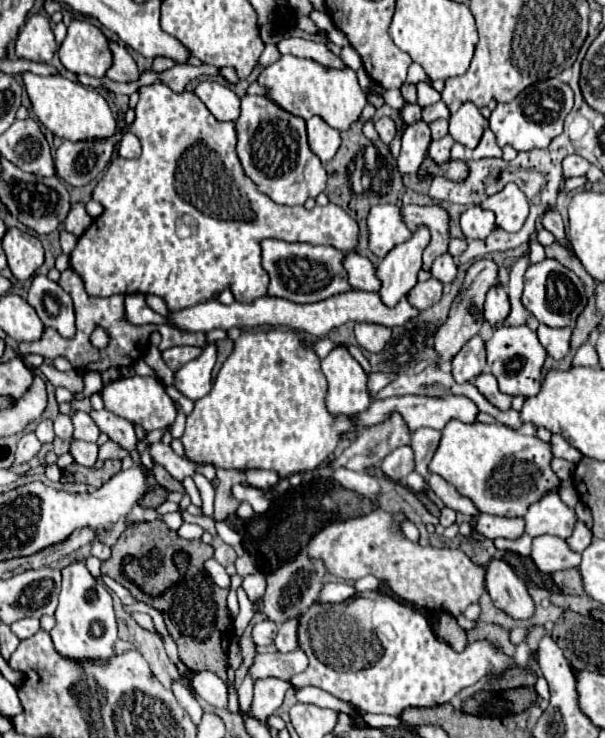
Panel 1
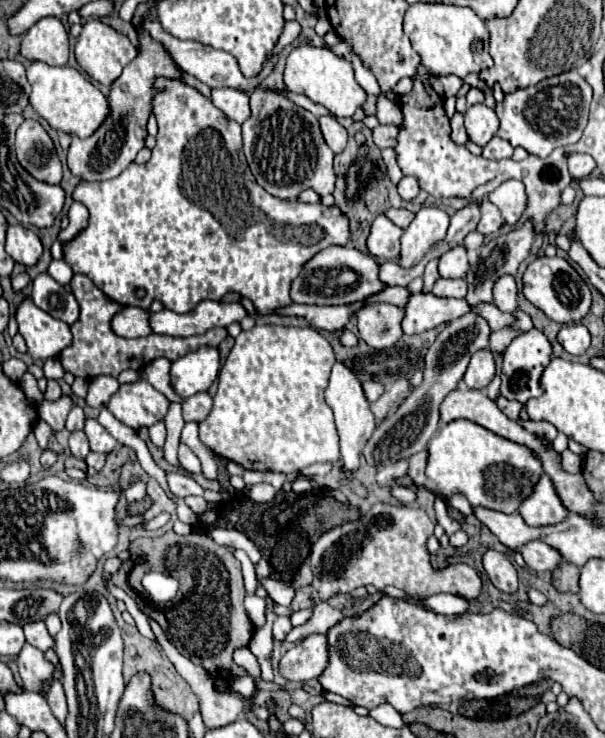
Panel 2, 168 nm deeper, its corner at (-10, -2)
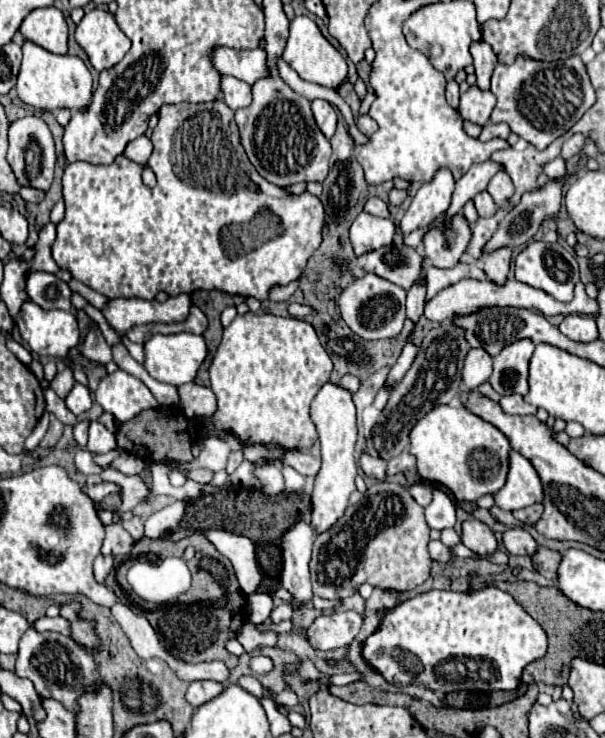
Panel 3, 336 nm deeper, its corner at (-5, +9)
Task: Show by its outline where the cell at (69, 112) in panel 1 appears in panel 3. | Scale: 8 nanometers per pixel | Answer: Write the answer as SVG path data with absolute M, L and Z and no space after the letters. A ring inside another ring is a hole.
M25 42L23 44L23 62L17 78L17 96L33 106L35 110L59 110L59 108L73 108L79 112L85 112L91 102L91 92L93 92L93 78L89 68L83 64L81 58L77 56L57 56L47 52L45 48Z

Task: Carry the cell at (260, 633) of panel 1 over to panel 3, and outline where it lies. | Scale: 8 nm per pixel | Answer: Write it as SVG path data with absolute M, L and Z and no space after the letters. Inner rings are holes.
M287 602L279 604L279 606L271 612L273 624L279 624L279 622L283 622L283 620L289 620L291 616L293 616L293 608L291 608L291 604L287 604Z

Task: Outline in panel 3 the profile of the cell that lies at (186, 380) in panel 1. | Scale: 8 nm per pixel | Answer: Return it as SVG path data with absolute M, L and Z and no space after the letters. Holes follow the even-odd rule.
M189 332L181 334L155 334L145 342L145 370L159 382L167 382L173 386L181 386L187 382L193 382L197 376L199 366L203 364L207 356L207 344L203 336L195 336Z

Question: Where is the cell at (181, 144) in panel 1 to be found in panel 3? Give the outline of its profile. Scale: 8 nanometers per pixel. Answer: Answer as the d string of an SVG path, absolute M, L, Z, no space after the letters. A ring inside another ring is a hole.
M213 100L213 102L201 102L201 104L165 104L159 110L159 124L153 128L153 154L147 162L147 168L151 168L157 176L157 184L153 188L145 186L141 180L143 174L143 166L125 158L125 156L117 156L117 160L111 166L93 166L87 162L73 162L65 168L63 174L63 196L65 196L65 218L57 224L57 238L51 246L53 252L53 260L57 262L57 266L71 270L73 278L87 284L89 288L97 290L99 294L105 294L107 298L115 298L115 296L135 296L135 298L143 298L143 300L151 300L159 290L167 292L169 296L177 296L177 294L191 294L193 290L225 290L229 294L239 294L239 296L253 296L259 302L269 300L269 290L275 286L285 286L293 280L297 280L303 274L303 268L309 260L309 256L313 256L313 252L319 248L319 244L323 242L323 224L325 224L325 208L321 204L321 200L309 192L303 192L299 196L285 192L283 188L267 182L263 176L259 176L259 172L255 172L255 168L251 166L251 162L245 156L245 150L239 142L239 134L233 134L233 110L221 100Z

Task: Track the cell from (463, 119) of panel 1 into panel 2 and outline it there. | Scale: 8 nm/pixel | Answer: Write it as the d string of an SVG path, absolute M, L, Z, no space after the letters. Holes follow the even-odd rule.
M484 103L468 107L466 113L464 113L464 119L466 119L468 137L474 143L478 143L480 147L484 147L484 143L488 143L496 135L496 131L498 131L498 117L496 117L496 113L494 113L494 109L486 107Z

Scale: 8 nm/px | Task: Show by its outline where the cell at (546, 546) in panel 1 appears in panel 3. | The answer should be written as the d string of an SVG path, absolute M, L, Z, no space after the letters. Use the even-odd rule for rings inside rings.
M511 528L505 530L503 534L503 544L511 554L523 554L523 556L533 556L537 552L537 542L535 538L523 530L523 528Z

